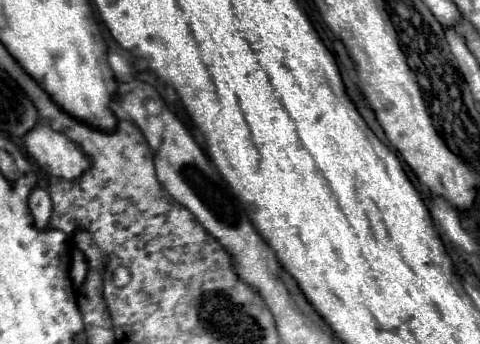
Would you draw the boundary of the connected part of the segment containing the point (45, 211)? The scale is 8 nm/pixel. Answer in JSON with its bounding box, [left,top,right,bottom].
[28,187,52,231]

